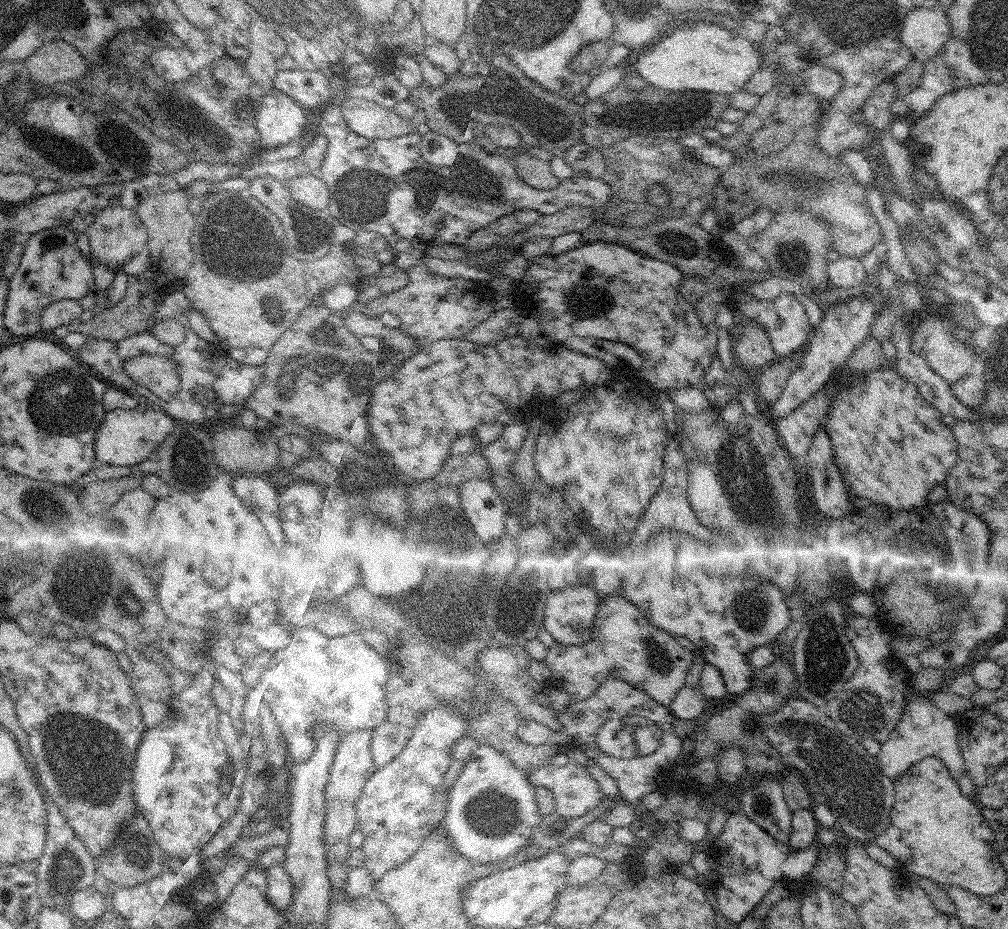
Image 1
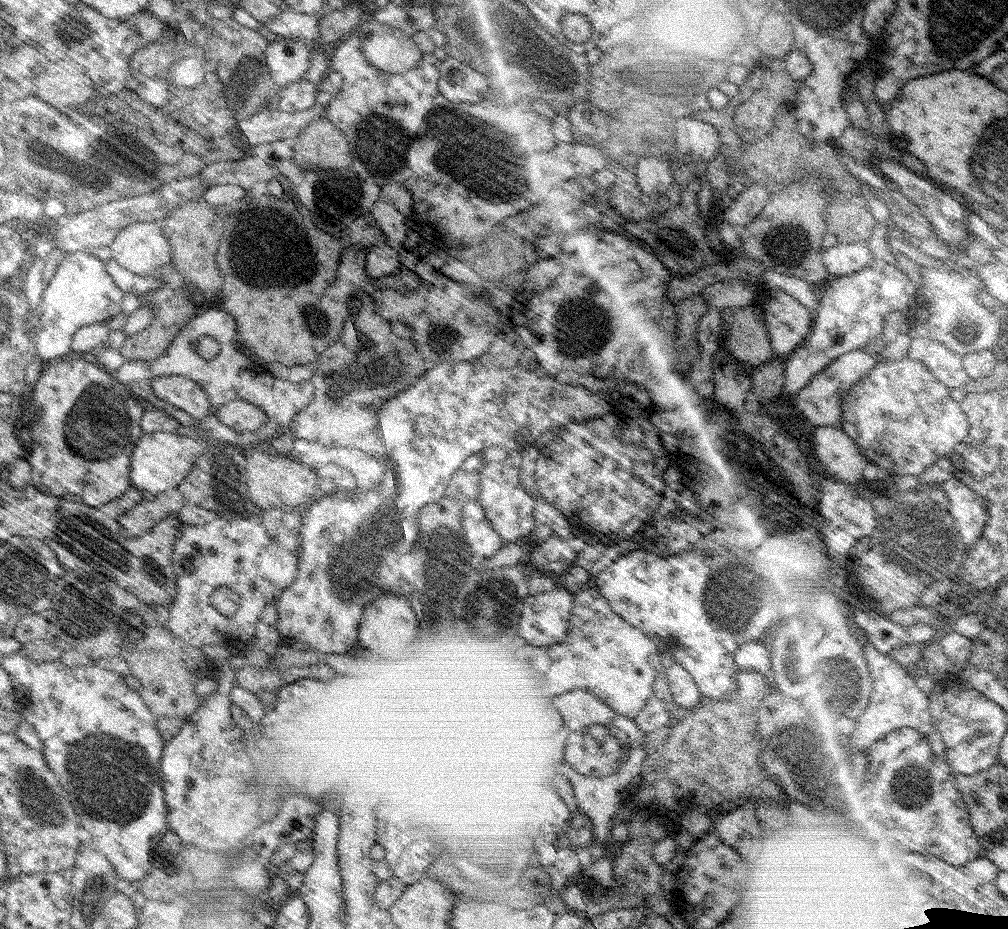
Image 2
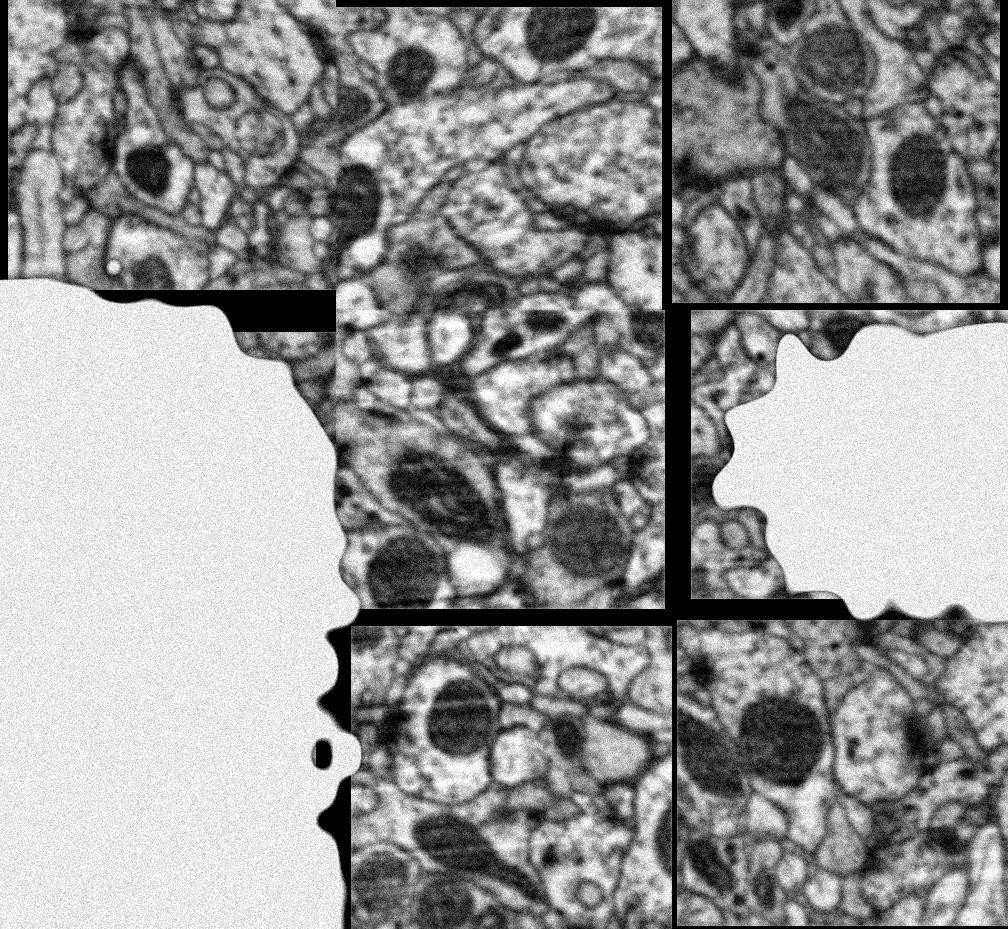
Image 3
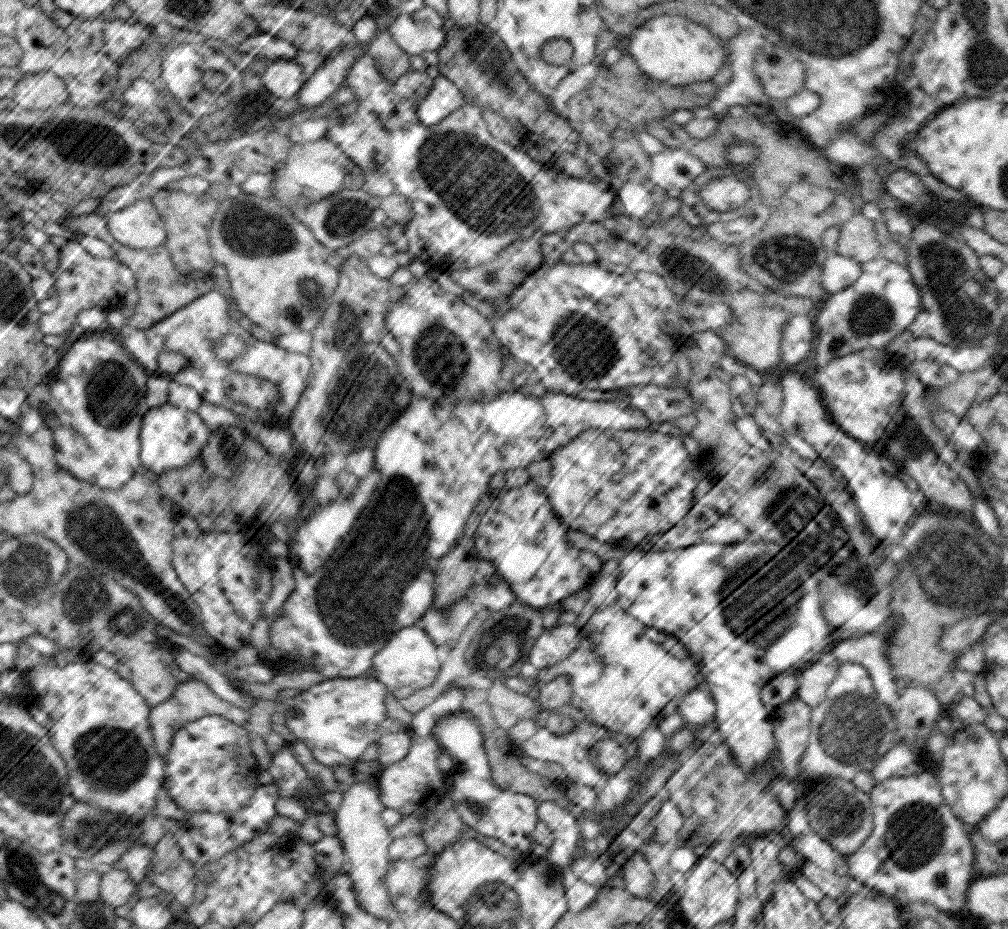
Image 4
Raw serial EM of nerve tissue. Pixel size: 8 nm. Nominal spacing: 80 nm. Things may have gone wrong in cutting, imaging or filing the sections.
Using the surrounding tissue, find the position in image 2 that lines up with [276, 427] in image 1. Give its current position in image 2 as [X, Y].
[317, 452]

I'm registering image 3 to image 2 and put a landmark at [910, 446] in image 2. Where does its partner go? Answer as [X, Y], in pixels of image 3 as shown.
[588, 446]

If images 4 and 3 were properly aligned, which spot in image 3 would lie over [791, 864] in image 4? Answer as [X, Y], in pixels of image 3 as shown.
[793, 210]

